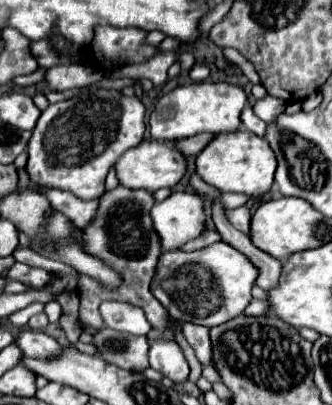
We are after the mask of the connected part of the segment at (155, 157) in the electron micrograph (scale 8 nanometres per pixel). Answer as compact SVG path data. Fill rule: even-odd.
M149 140L149 142L141 142L135 148L125 150L115 164L115 174L119 184L121 186L125 184L129 188L145 188L149 192L155 192L159 188L173 188L185 174L185 158L165 142Z

